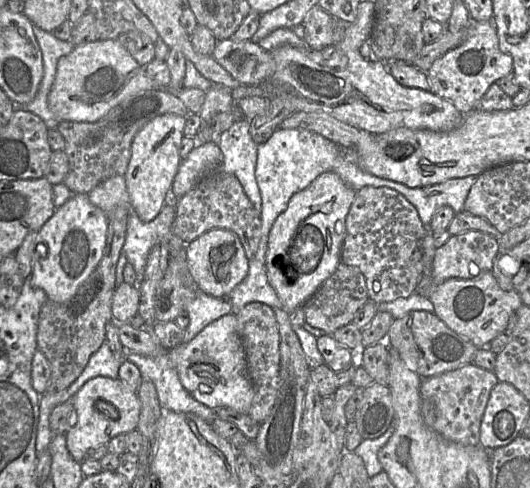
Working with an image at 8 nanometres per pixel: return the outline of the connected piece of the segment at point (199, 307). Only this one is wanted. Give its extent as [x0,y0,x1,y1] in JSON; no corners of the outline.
[183,290,231,343]

